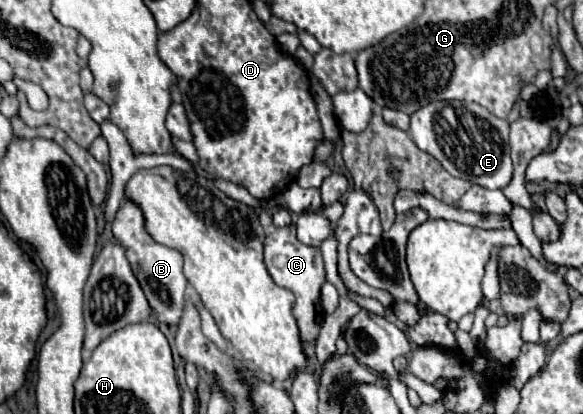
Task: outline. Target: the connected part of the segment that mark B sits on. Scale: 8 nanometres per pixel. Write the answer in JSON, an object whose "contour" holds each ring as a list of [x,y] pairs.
{"contour":[[[126,199],[120,205],[116,219],[112,223],[112,233],[114,233],[114,239],[126,249],[126,259],[128,259],[152,311],[158,315],[160,323],[178,325],[182,309],[184,309],[184,289],[188,283],[182,273],[182,255],[176,249],[156,243],[150,237],[150,233],[146,231],[146,225],[144,225],[142,209],[130,199]]]}

